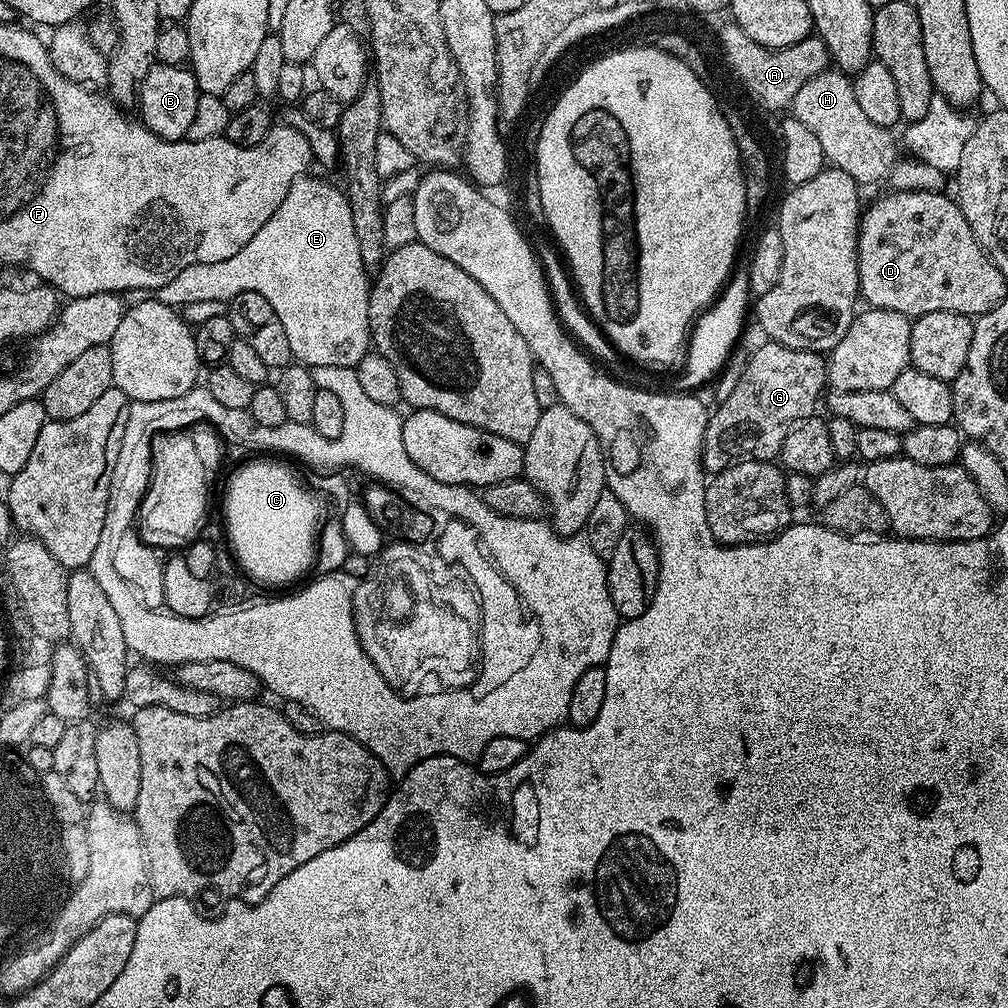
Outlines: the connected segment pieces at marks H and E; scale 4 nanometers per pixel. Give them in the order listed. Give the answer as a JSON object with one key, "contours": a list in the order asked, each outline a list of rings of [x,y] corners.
{"contours":[[[[829,70],[810,78],[790,106],[791,115],[802,126],[814,130],[822,145],[822,154],[831,167],[846,170],[861,186],[887,181],[898,163],[898,140],[887,128],[876,125],[862,110],[858,98],[854,98],[852,80],[839,70]]],[[[305,174],[296,179],[294,186],[290,186],[290,194],[286,194],[286,198],[282,198],[282,206],[278,206],[278,210],[274,210],[274,214],[270,214],[270,222],[266,222],[266,226],[262,226],[262,230],[258,230],[258,234],[254,234],[254,238],[250,238],[250,242],[246,242],[246,246],[242,246],[242,250],[238,250],[238,254],[234,254],[234,258],[222,258],[222,262],[202,262],[194,266],[186,266],[186,270],[174,274],[174,278],[170,278],[170,282],[166,282],[166,286],[155,289],[154,299],[160,303],[166,303],[174,309],[179,309],[181,306],[196,302],[210,302],[211,300],[231,302],[235,296],[243,292],[262,294],[262,298],[266,298],[266,302],[270,302],[270,306],[274,306],[274,314],[278,314],[278,319],[286,329],[286,338],[290,338],[293,361],[312,370],[323,370],[326,366],[355,368],[357,362],[370,351],[370,333],[368,331],[370,275],[364,269],[362,255],[359,253],[359,238],[355,234],[351,204],[347,196],[340,188],[336,189],[330,181],[319,180],[318,177],[312,175]]]]}

